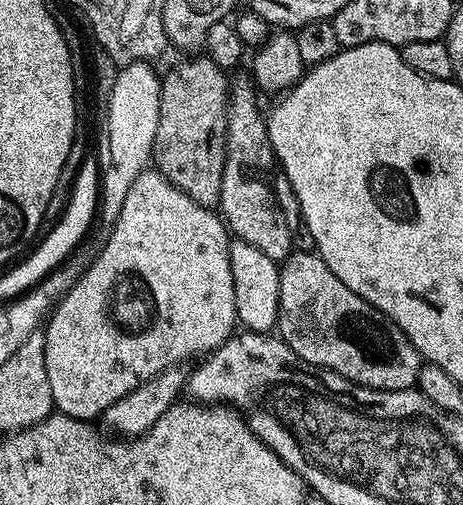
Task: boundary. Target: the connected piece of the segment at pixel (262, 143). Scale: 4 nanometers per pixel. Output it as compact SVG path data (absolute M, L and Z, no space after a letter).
M247 75L244 76L231 81L228 93L228 157L222 170L222 194L218 212L235 239L250 242L250 246L262 250L266 258L282 262L292 255L294 245L290 226L286 226L286 218L276 205L276 192L270 179L270 173L273 171L271 168L276 164L276 155L272 153L265 113L262 108L260 112L260 104L256 101L258 89Z

